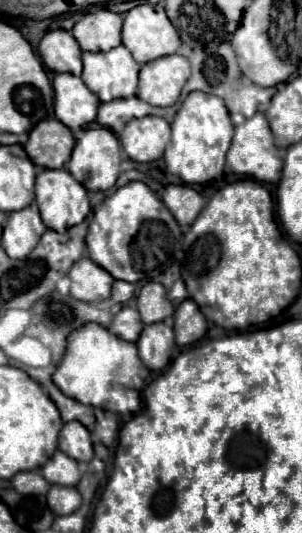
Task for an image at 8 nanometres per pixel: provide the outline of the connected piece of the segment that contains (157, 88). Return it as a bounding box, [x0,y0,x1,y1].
[137,54,189,106]

